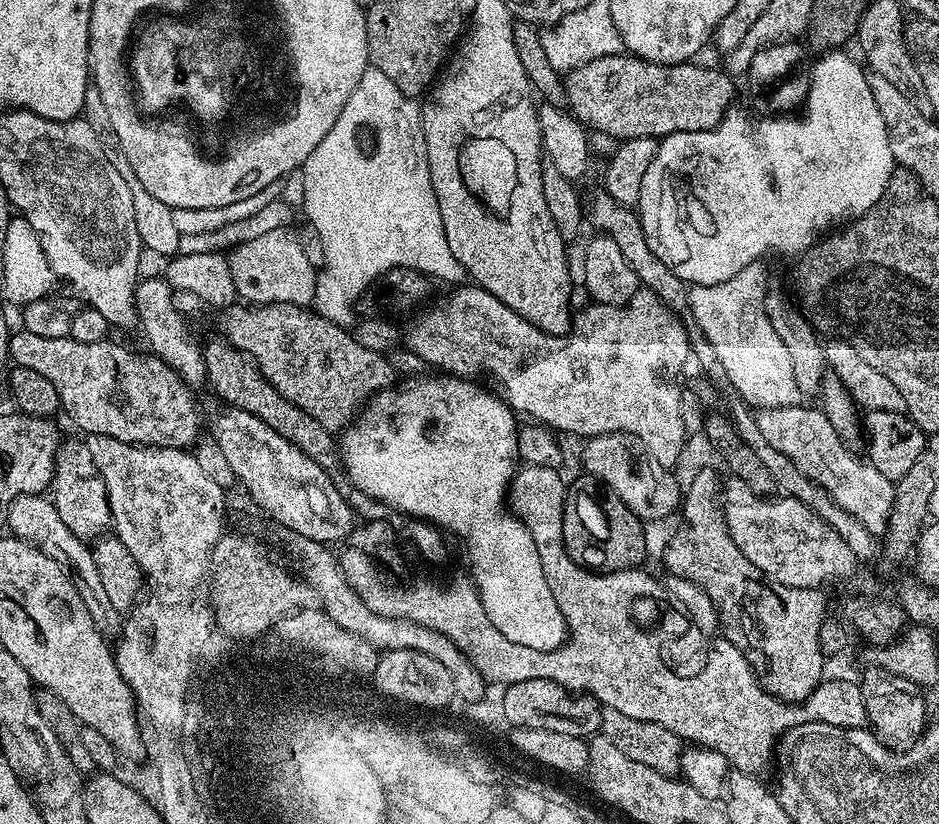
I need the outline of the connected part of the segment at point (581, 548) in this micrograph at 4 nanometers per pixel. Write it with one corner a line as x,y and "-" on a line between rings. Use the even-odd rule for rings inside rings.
580,474
576,484
569,483
564,498
562,514
562,538
568,556
575,564
587,565
601,572
621,572
643,565
648,552
648,540
644,537
645,521
614,494
598,478

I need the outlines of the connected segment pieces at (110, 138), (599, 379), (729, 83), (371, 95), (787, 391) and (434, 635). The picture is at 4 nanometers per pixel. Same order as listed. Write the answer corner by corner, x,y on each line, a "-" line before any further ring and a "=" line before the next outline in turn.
91,86
86,90
86,102
84,103
82,118
88,123
90,130
94,130
98,142
104,147
106,158
110,158
114,170
118,170
118,174
122,174
127,188
130,189
130,198
134,198
134,226
138,226
141,245
147,251
149,248
150,251
164,256
163,258
171,258
177,255
180,251
181,234
174,226
173,208
166,206
166,202
154,198
154,194
150,194
150,190
146,190
146,186
142,186
138,174
134,174
130,162
126,162
126,154
122,154
122,150
118,146
118,134
114,134
114,125
110,123
110,117
102,98
98,98
98,90
=
475,283
453,287
449,292
452,293
441,300
433,299
408,328
406,347
425,365
433,364
436,367
433,369
441,373
465,378
476,378
479,372
485,372
497,384
495,387
513,412
521,417
530,416
526,418
551,429
573,432
579,438
601,436
607,432
629,432
640,439
646,451
660,464
672,466
679,458
686,439
680,413
682,392
664,377
664,372
689,359
687,331
680,317
660,300
654,290
641,286
625,304
605,307
589,303
589,308
581,312
579,309
573,315
572,327
565,336
548,334
526,322
526,318
514,314
510,306
498,302
494,294
=
631,54
594,58
563,77
568,108
581,124
612,137
616,142
643,136
663,138
675,132
701,132
715,128
725,112
733,107
736,84
732,80
735,79
727,71
703,68
696,63
700,62
655,64
=
369,66
362,78
358,78
354,94
346,98
346,106
342,106
342,114
338,114
338,122
334,122
330,134
314,146
314,154
304,163
304,212
308,215
307,223
318,230
324,251
311,307
340,328
348,328
353,323
352,307
359,302
360,295
368,287
369,291
391,268
413,268
433,281
445,280
448,286
459,285
465,279
464,268
450,254
450,242
446,242
438,198
430,182
420,121
421,105
416,103
413,97
398,90
382,70
=
757,262
746,266
734,278
726,278
726,282
697,284
688,293
691,313
725,366
729,385
736,387
737,397
756,410
781,408
802,400
798,382
794,382
790,353
782,346
782,338
778,338
774,326
770,326
764,309
768,276
762,265
=
292,536
289,539
288,548
296,556
304,558
304,576
303,579
316,587
316,592
320,595
322,610
334,622
338,622
338,626
342,626
342,630
346,630
350,634
358,634
358,638
362,638
366,642
370,642
370,646
374,646
381,653
394,650
416,650
422,654
428,654
435,661
446,666
447,673
450,674
451,681
454,682
454,690
456,696
464,702
476,702
481,699
480,695
484,692
486,681
480,675
478,669
473,666
464,653
458,650
458,646
454,646
454,642
450,642
450,638
446,638
446,634
438,634
438,630
434,630
430,626
422,626
413,620
406,618
382,618
378,614
374,614
366,606
366,602
362,602
362,598
358,598
358,594
349,584
343,580
340,573
337,557
332,556
333,549
327,544
316,544
313,540
307,540
301,536

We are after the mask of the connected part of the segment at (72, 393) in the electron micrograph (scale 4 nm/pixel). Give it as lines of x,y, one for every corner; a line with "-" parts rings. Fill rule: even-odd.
23,330
13,331
10,338
10,360
15,366
27,366
29,370
34,370
37,374
43,374
53,386
58,390
60,407
68,416
84,431
88,436
105,436
106,438
118,438
118,442
130,442
131,444
145,444
146,446
158,446
159,448
182,448
191,449
197,443
200,432
200,412
196,409
196,400
193,389
188,387
187,382
166,362
151,354
145,356
135,356
128,348
123,348
120,344
111,344
111,339
98,342
78,342
72,337
66,338
42,338
38,334
30,334

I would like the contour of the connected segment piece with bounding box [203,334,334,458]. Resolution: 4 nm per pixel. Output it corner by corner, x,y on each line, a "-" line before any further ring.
216,334
209,344
203,345
204,361
206,362
206,374
208,375
207,383
216,387
216,392
225,401
225,405
246,410
246,414
254,414
254,418
262,418
270,430
278,430
286,442
290,442
302,450
307,456
323,457
323,452
333,451
334,436
333,433
327,432
322,426
322,422
314,422
306,410
300,410
294,406
294,402
288,402
270,386
270,382
260,373
259,368
245,354
239,352
235,346
225,340
223,335

